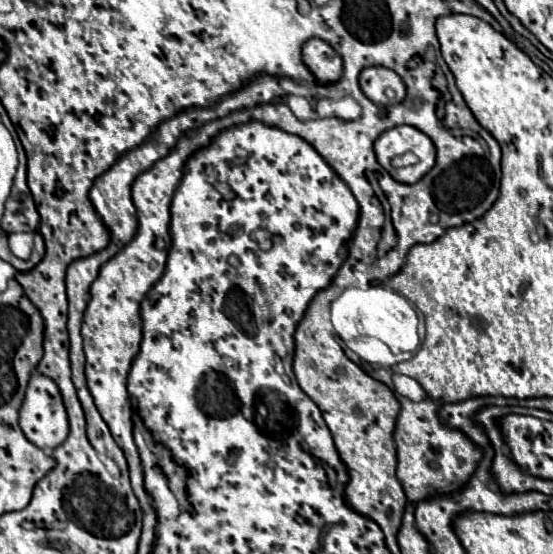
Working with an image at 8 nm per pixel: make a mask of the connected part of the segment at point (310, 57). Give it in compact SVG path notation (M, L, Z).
M310 38L302 46L302 60L314 74L314 78L322 84L338 80L342 76L342 58L336 54L336 50L320 40L320 38Z

